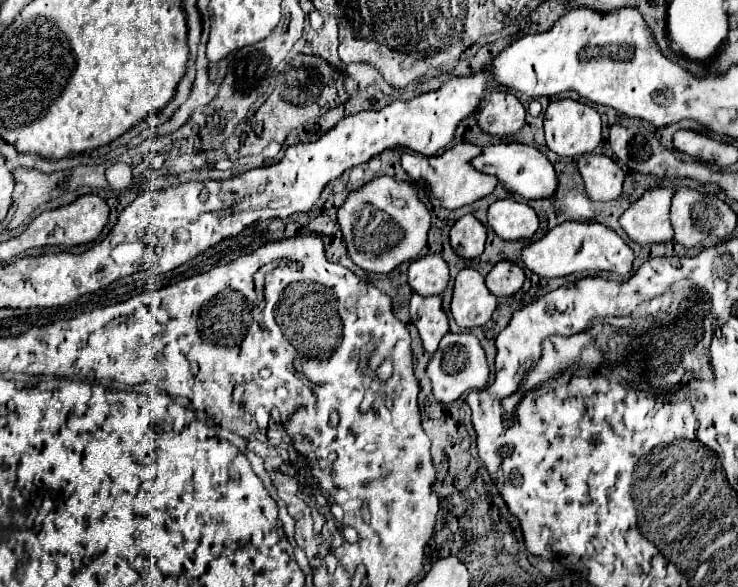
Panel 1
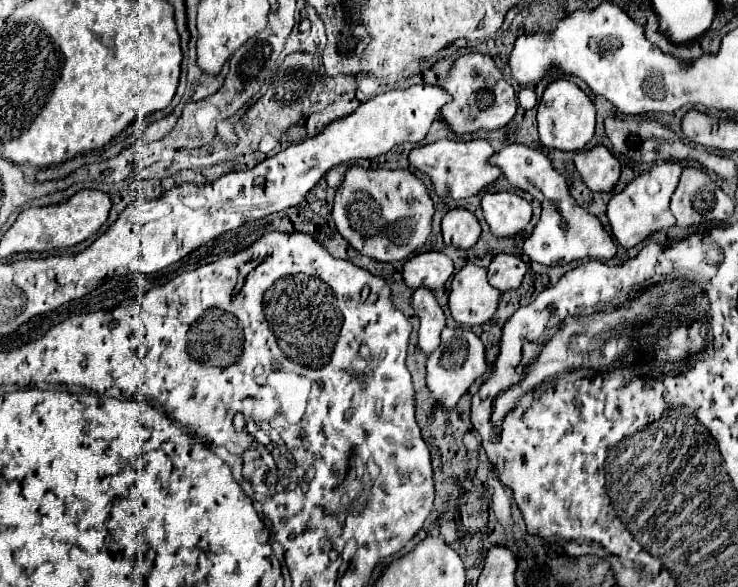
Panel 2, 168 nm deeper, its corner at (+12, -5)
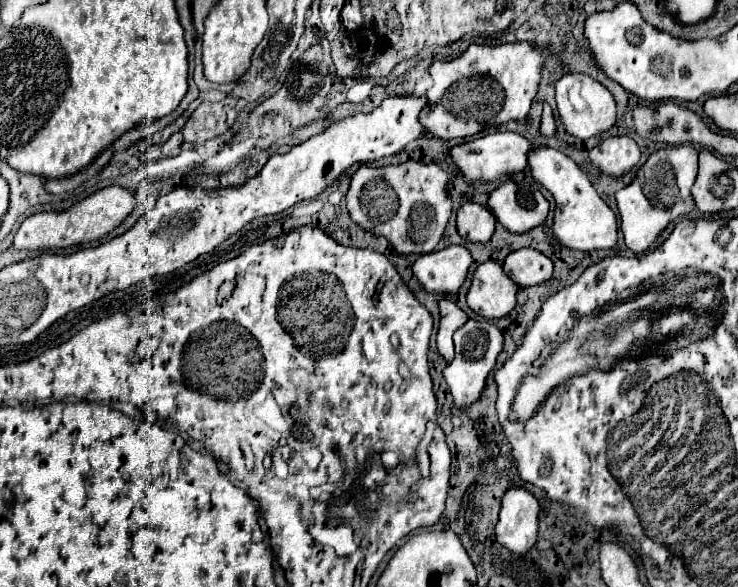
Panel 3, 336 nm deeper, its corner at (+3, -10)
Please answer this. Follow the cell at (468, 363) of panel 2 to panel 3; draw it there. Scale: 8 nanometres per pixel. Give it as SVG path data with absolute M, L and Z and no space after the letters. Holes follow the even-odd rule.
M471 318L467 320L453 336L455 340L455 358L449 362L449 366L443 370L443 378L449 386L449 392L453 396L453 404L457 408L467 408L475 400L479 400L481 390L485 386L487 374L495 368L497 356L503 348L503 336L495 324L491 324L485 318Z

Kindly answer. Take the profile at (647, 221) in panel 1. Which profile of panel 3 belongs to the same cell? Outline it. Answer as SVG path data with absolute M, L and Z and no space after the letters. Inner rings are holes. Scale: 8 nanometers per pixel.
M677 146L651 154L641 166L637 178L615 194L623 240L629 250L643 254L657 240L657 236L677 218L693 212L691 186L697 176L697 150L693 146Z

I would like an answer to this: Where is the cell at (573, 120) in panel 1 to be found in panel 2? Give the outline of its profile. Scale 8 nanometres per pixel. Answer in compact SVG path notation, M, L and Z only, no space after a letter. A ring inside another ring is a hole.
M568 79L552 81L538 103L538 131L544 147L562 151L580 151L592 137L596 127L596 107L588 93Z

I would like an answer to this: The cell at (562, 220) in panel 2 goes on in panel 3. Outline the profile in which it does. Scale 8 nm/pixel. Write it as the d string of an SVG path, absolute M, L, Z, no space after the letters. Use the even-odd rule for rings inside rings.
M535 148L527 154L527 168L533 180L547 188L555 200L553 236L561 248L593 252L617 246L617 220L613 210L599 198L587 174L571 158L553 148Z

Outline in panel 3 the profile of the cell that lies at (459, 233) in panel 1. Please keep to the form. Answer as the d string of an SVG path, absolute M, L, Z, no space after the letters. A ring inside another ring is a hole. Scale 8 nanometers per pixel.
M469 202L457 210L457 232L469 242L489 242L489 238L495 232L495 224L495 216L481 204Z

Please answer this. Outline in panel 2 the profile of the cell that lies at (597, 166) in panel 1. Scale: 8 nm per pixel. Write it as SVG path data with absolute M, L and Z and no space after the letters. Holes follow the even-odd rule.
M604 145L578 151L574 165L592 191L610 191L620 177L620 159Z

